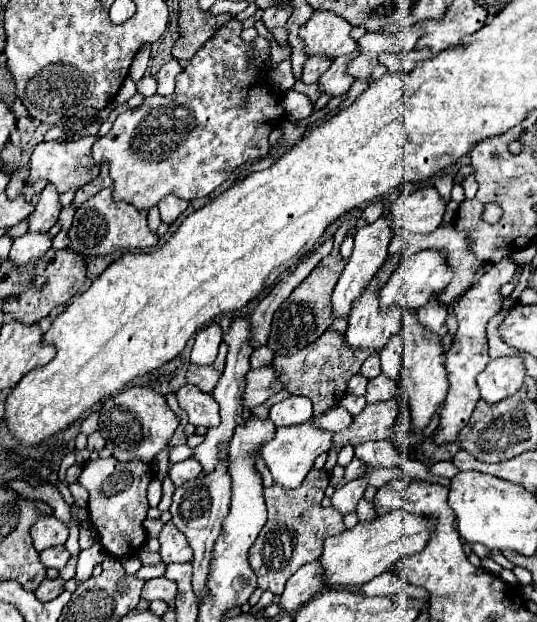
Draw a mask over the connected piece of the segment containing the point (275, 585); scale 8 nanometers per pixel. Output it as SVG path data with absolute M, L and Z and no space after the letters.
M310 470L308 478L296 490L284 490L282 486L272 484L264 488L264 498L268 506L268 522L258 534L258 540L250 548L250 566L258 576L258 588L282 594L286 580L304 564L320 558L324 538L344 532L342 516L334 508L322 508L324 490L330 484L326 470Z

